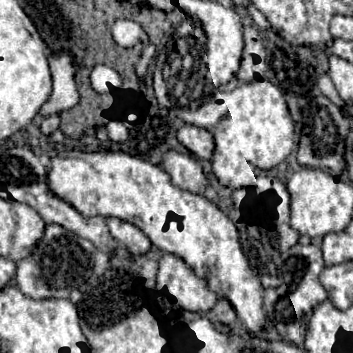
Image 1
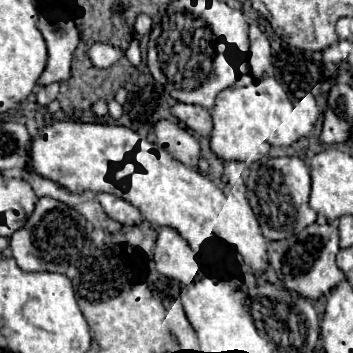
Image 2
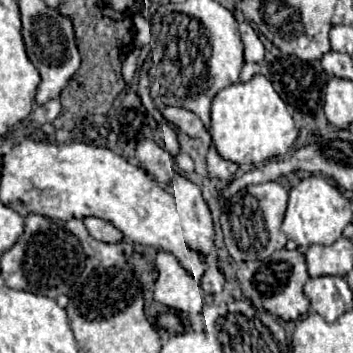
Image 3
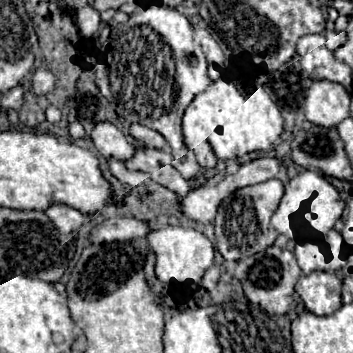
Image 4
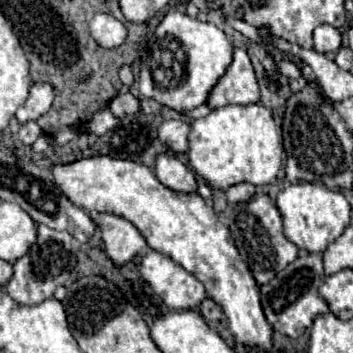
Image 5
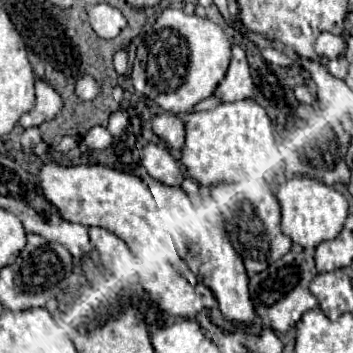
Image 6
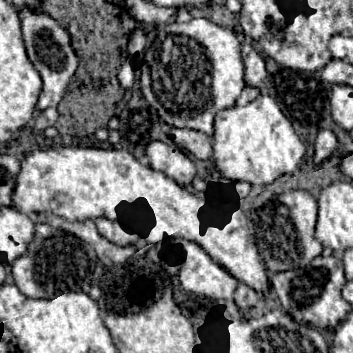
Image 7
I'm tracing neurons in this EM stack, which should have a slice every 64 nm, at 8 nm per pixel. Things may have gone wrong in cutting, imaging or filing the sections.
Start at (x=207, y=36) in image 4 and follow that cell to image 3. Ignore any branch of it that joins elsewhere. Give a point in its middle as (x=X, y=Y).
(x=255, y=49)

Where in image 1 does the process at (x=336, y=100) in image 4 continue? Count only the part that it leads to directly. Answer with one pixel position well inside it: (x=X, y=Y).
(x=351, y=81)

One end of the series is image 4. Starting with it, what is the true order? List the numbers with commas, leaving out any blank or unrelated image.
4, 3, 7, 2, 1, 6, 5

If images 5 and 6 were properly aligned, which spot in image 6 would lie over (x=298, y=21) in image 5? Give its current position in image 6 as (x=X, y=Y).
(x=297, y=26)

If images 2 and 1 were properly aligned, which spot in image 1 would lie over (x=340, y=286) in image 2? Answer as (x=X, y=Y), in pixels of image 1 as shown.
(x=322, y=305)

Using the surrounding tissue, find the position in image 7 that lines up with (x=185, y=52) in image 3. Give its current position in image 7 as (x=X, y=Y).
(x=188, y=73)

